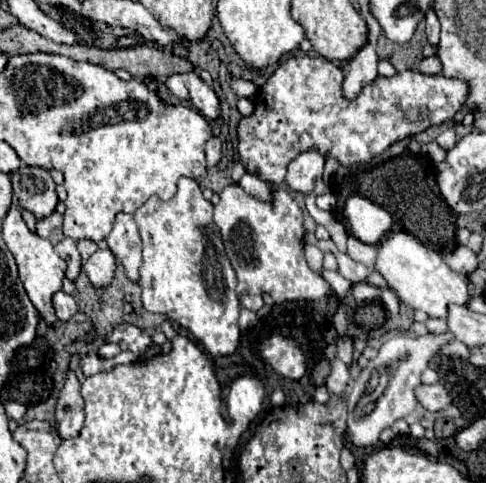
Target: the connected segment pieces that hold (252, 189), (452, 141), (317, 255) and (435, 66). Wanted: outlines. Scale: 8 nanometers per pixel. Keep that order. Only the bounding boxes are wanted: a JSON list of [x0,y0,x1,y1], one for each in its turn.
[[238,173,272,199],[436,128,457,151],[304,243,324,273],[420,55,442,75]]

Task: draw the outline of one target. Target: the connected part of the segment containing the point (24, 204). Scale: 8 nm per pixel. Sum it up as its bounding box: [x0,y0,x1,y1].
[12,167,58,219]

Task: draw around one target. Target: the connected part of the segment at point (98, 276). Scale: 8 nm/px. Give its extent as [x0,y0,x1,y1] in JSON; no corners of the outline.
[82,249,116,287]

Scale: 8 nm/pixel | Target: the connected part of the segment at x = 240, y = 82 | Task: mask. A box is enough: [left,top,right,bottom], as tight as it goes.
[232,79,256,99]

